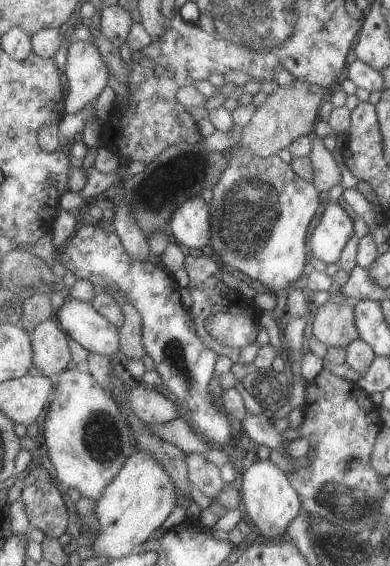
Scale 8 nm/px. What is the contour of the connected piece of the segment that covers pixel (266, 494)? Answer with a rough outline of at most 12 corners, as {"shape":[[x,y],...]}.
{"shape":[[269,459],[242,479],[248,522],[271,541],[299,513],[299,495]]}

